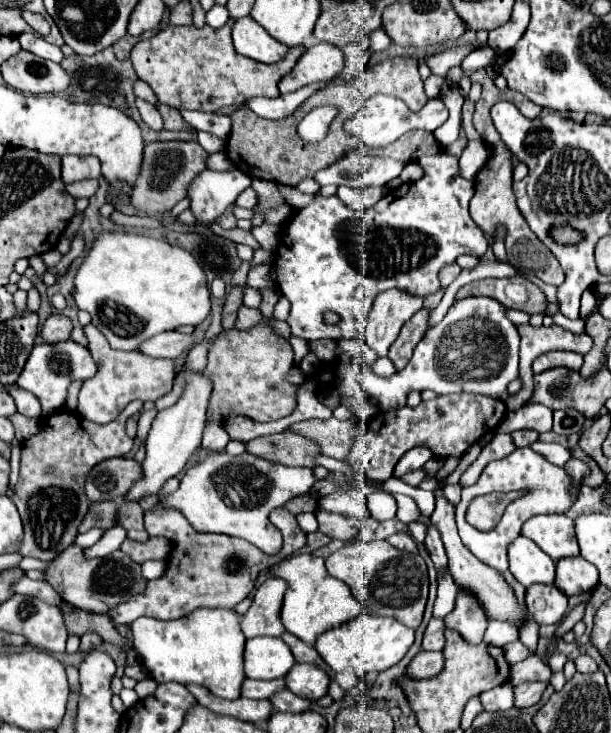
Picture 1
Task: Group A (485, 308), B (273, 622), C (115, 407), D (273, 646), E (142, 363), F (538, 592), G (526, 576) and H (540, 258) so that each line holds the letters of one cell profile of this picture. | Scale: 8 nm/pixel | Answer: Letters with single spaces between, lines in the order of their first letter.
A
B
C E
D
F
G
H

